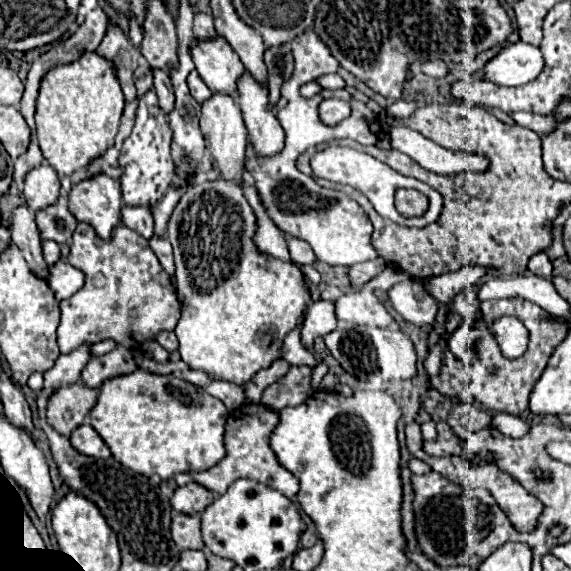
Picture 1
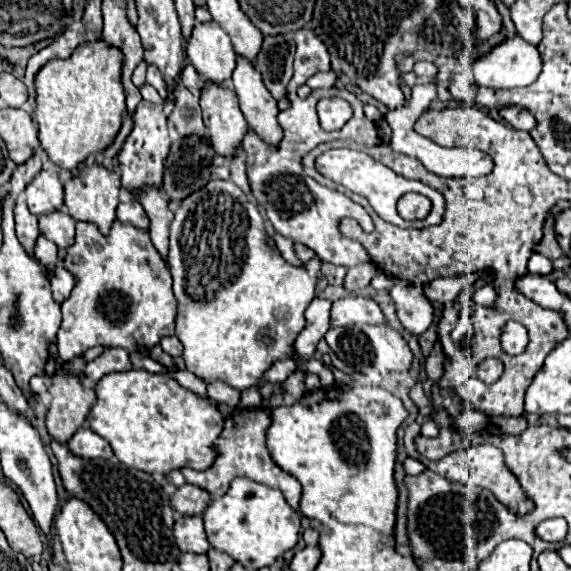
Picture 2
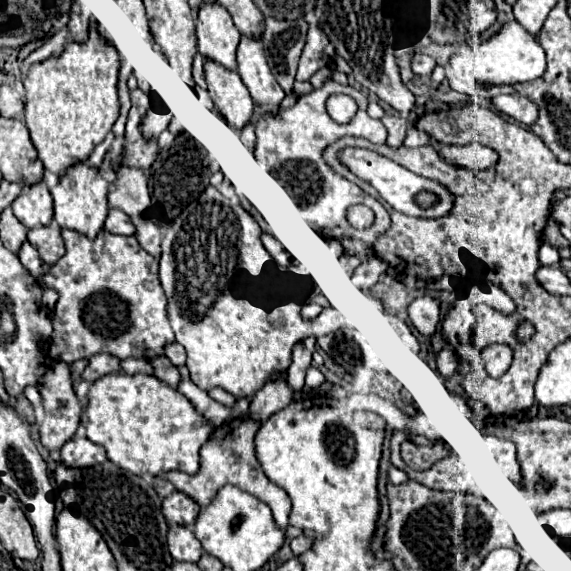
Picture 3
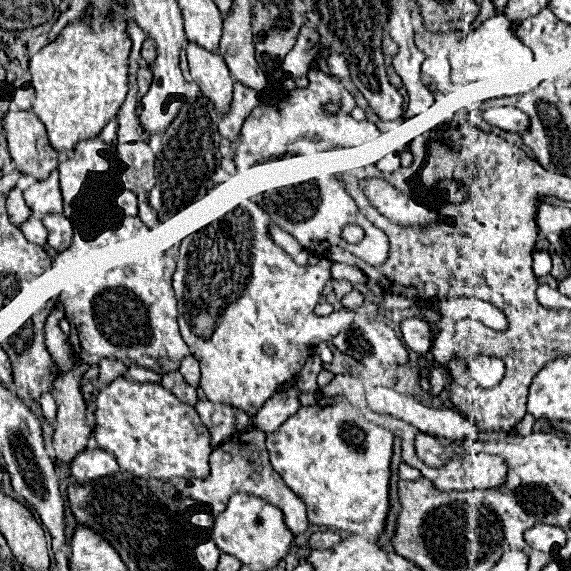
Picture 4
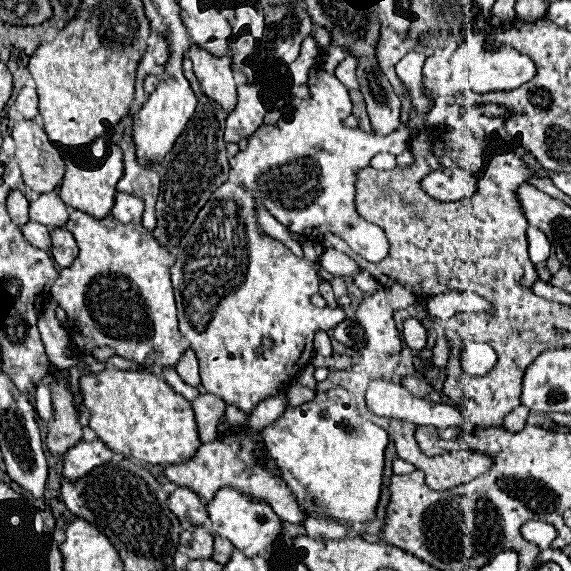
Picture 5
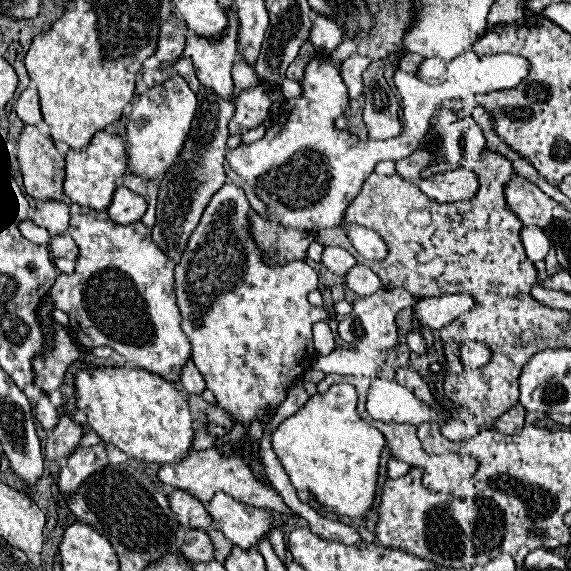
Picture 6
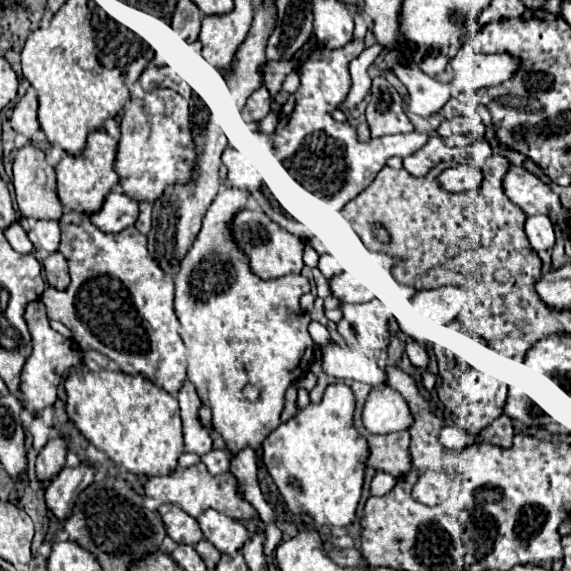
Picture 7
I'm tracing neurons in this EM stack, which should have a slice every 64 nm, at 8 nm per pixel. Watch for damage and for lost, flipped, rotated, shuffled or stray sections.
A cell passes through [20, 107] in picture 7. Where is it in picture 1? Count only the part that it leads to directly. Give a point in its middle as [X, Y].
[4, 82]

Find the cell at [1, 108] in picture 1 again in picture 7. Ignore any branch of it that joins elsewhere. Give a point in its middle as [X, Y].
[35, 188]

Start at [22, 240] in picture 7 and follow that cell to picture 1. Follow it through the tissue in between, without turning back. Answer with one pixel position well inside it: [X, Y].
[52, 252]

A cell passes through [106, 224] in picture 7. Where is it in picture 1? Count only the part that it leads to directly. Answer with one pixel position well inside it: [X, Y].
[140, 219]

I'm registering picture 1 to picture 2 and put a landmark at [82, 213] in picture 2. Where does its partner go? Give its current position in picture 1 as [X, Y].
[82, 213]

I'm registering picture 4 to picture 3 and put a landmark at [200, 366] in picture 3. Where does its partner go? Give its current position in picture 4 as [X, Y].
[207, 376]

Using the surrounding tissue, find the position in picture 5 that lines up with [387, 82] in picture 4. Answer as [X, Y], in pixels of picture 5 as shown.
[389, 86]

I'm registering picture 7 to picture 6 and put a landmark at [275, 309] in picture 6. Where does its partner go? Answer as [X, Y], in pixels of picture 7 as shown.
[271, 314]

